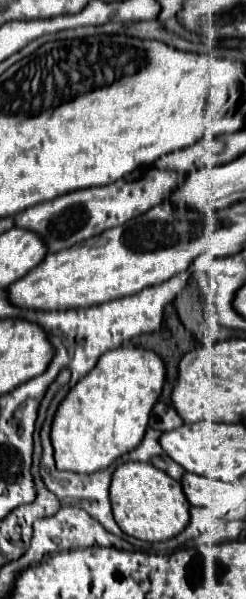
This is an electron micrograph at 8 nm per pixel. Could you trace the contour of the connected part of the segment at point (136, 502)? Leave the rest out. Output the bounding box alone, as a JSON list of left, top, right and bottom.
[111,461,191,543]

